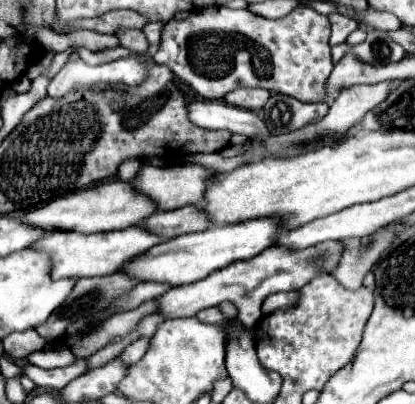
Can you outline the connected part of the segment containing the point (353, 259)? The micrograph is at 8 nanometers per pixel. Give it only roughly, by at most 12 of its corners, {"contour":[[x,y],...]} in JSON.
{"contour":[[387,230],[373,234],[373,246],[361,254],[361,240],[347,238],[345,254],[333,276],[357,290],[363,276],[395,240]]}

